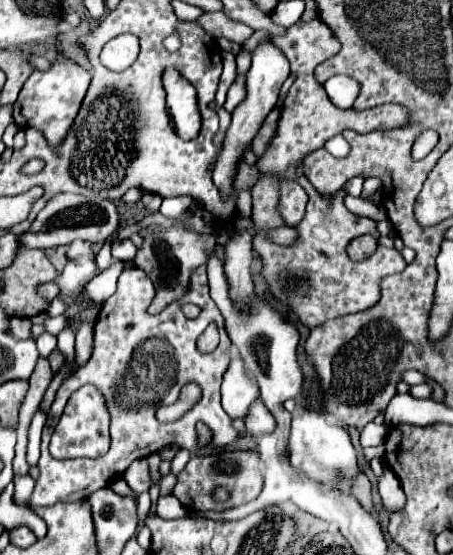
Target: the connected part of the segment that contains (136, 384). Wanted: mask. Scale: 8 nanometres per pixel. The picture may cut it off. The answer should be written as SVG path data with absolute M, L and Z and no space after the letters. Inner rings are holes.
M134 266L132 272L126 272L126 270L122 272L122 276L118 278L118 290L102 304L98 320L94 324L92 356L86 362L86 366L80 368L80 372L72 374L68 380L62 382L62 386L56 392L56 400L48 412L48 418L42 430L42 448L40 448L42 454L38 460L40 476L28 500L32 506L54 506L58 502L86 500L92 492L108 486L114 478L124 474L124 470L136 458L146 458L152 452L158 452L166 444L178 444L180 448L198 452L198 440L196 440L196 428L194 428L196 422L204 422L206 426L210 426L210 430L214 432L216 446L226 446L240 436L232 426L232 418L220 406L222 374L226 372L228 362L230 362L230 338L224 330L224 318L208 294L206 266L200 266L192 274L188 294L180 302L174 302L172 306L168 306L164 312L156 316L150 316L146 312L152 298L154 298L152 280L140 268ZM188 302L198 304L202 308L200 316L194 320L186 318L180 310L180 304L188 304ZM210 322L214 322L220 330L220 344L212 354L202 354L196 348L196 340ZM136 348L138 348L138 364L136 364ZM130 360L132 360L132 378L124 376L128 372L126 368ZM192 380L202 388L200 402L190 412L186 412L180 420L174 420L168 424L158 422L154 402L160 396L164 400L176 402L180 388ZM84 384L96 386L108 404L110 436L112 436L110 452L96 460L88 460L88 458L56 460L48 452L50 436L64 412L64 406L70 394ZM144 404L150 404L150 406L144 408Z

